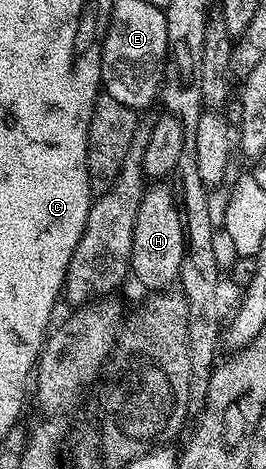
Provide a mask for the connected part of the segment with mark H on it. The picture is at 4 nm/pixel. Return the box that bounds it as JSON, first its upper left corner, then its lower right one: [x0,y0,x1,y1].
[131,182,185,293]

